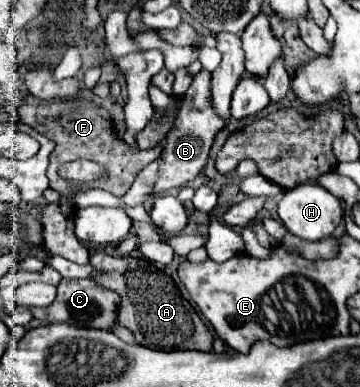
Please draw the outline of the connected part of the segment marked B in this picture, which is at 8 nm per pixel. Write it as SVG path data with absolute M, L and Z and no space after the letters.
M202 69L194 77L194 81L192 81L192 85L184 97L186 99L180 103L172 131L162 141L162 147L164 147L162 155L140 171L140 175L132 183L130 191L122 197L126 205L130 205L130 207L142 205L152 195L160 195L166 189L184 187L184 183L192 181L202 171L202 167L206 165L208 153L210 153L212 143L216 139L216 133L224 129L224 121L214 113L214 109L210 105L210 71Z

